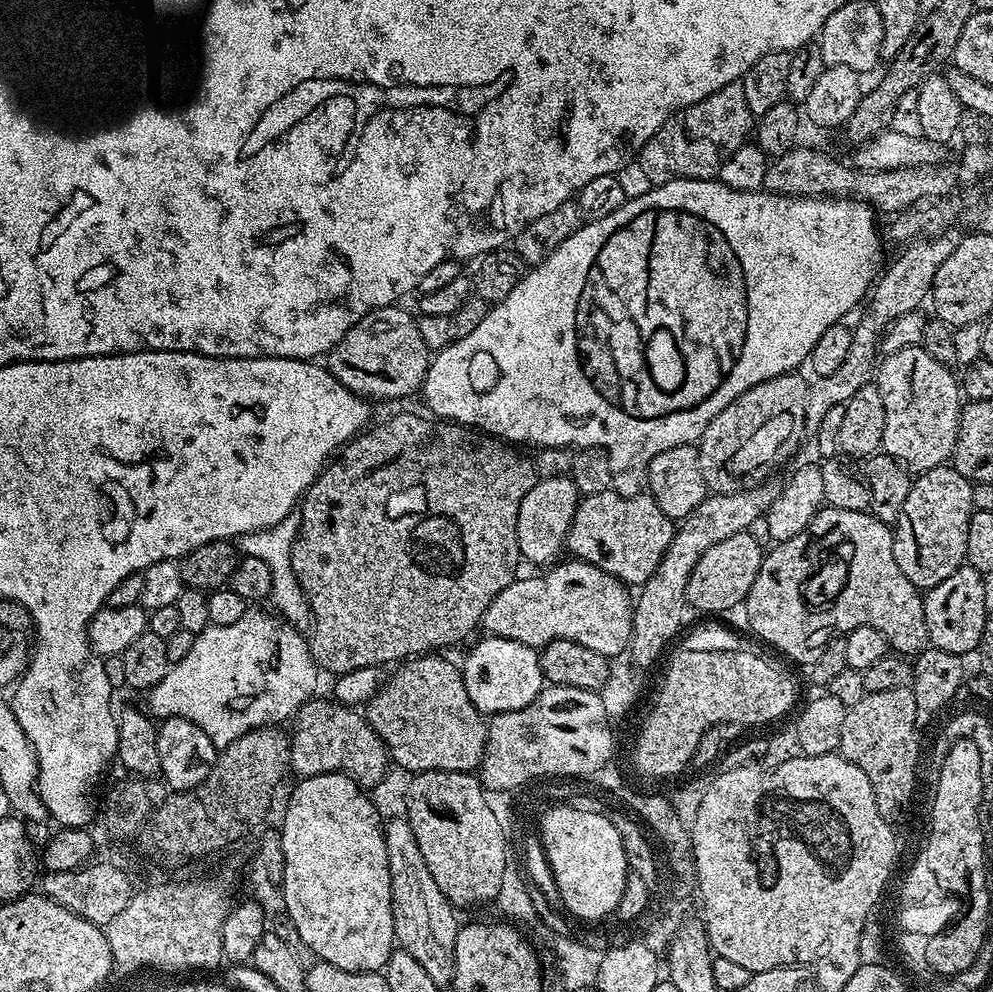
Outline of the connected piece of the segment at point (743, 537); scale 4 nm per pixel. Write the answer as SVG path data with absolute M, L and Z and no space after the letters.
M747 531L722 538L722 542L710 546L710 550L698 558L698 566L694 566L688 583L689 605L693 604L700 612L728 612L743 605L750 594L750 586L754 586L754 578L758 577L766 553L765 546L760 545L752 535L751 531Z

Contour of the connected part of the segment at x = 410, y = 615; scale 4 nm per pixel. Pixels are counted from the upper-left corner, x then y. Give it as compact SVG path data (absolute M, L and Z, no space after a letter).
M400 412L382 421L377 428L372 426L361 432L340 449L302 497L298 508L300 528L296 531L296 541L292 547L292 565L308 604L312 607L310 647L312 656L323 671L325 668L331 674L339 674L363 668L380 668L384 664L395 665L409 658L444 650L440 648L456 644L466 639L475 628L479 629L490 602L494 602L494 598L498 598L498 594L502 594L502 590L506 590L506 586L517 579L516 567L522 564L516 529L518 506L522 506L522 498L530 494L538 479L533 457L523 456L519 447L467 424L424 416Z

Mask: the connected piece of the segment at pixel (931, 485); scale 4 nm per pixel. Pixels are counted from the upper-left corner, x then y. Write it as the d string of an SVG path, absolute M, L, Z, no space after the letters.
M951 466L931 468L919 473L913 479L910 486L910 494L906 494L906 502L902 506L902 514L896 519L894 525L894 558L898 558L898 566L902 574L910 578L915 588L927 590L938 586L945 578L950 578L954 570L965 563L966 554L966 530L970 526L970 518L973 514L972 506L973 481L967 480L958 470Z

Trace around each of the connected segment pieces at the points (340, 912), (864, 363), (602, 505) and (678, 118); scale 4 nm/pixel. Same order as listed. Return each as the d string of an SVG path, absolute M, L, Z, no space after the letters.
M327 772L317 776L306 776L299 781L300 785L292 792L288 800L288 809L284 812L284 826L279 829L282 840L282 850L285 851L284 874L284 912L294 922L294 930L313 952L317 961L325 960L342 970L351 972L379 972L385 966L396 944L394 919L391 913L391 878L390 866L386 858L386 842L384 841L384 826L379 813L372 804L371 795L351 776L342 772Z
M955 231L941 232L939 236L931 238L916 238L912 245L893 262L881 271L877 281L870 289L870 295L863 309L864 317L852 328L852 345L850 354L834 374L822 376L811 381L806 402L805 429L815 430L826 418L830 406L845 404L862 386L873 383L878 367L878 353L880 352L880 337L883 336L890 322L894 318L902 318L902 314L910 314L921 307L920 303L929 299L932 283L938 274L938 266L954 254L958 236Z
M614 491L590 494L581 499L574 510L574 518L570 522L570 530L566 541L567 551L575 559L600 567L606 574L627 586L642 586L651 576L655 576L662 556L672 541L674 522L666 514L662 514L662 506L654 502L654 498L647 491L639 492L636 496L623 496Z
M743 83L727 84L722 86L722 90L714 90L714 94L702 98L702 102L679 108L676 113L669 116L668 121L640 148L638 161L653 186L671 180L710 180L719 177L720 168L726 162L726 158L730 158L734 150L746 143L753 128L754 117L750 106L746 106L746 90Z

